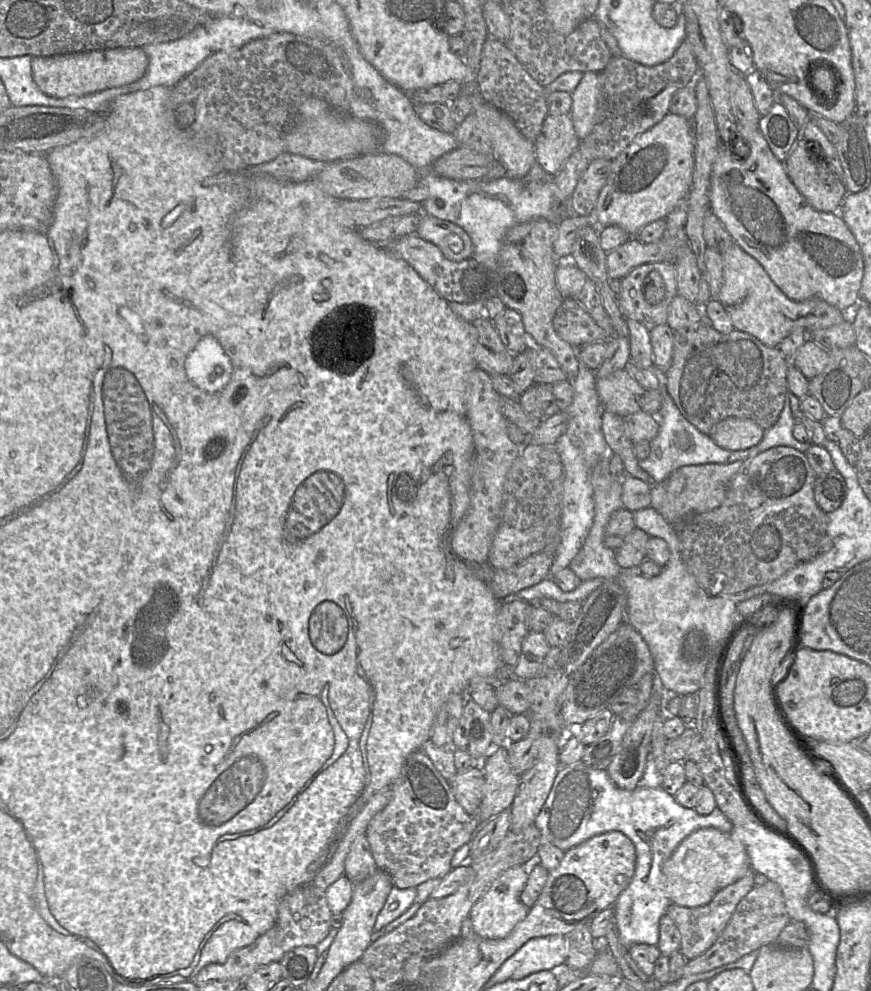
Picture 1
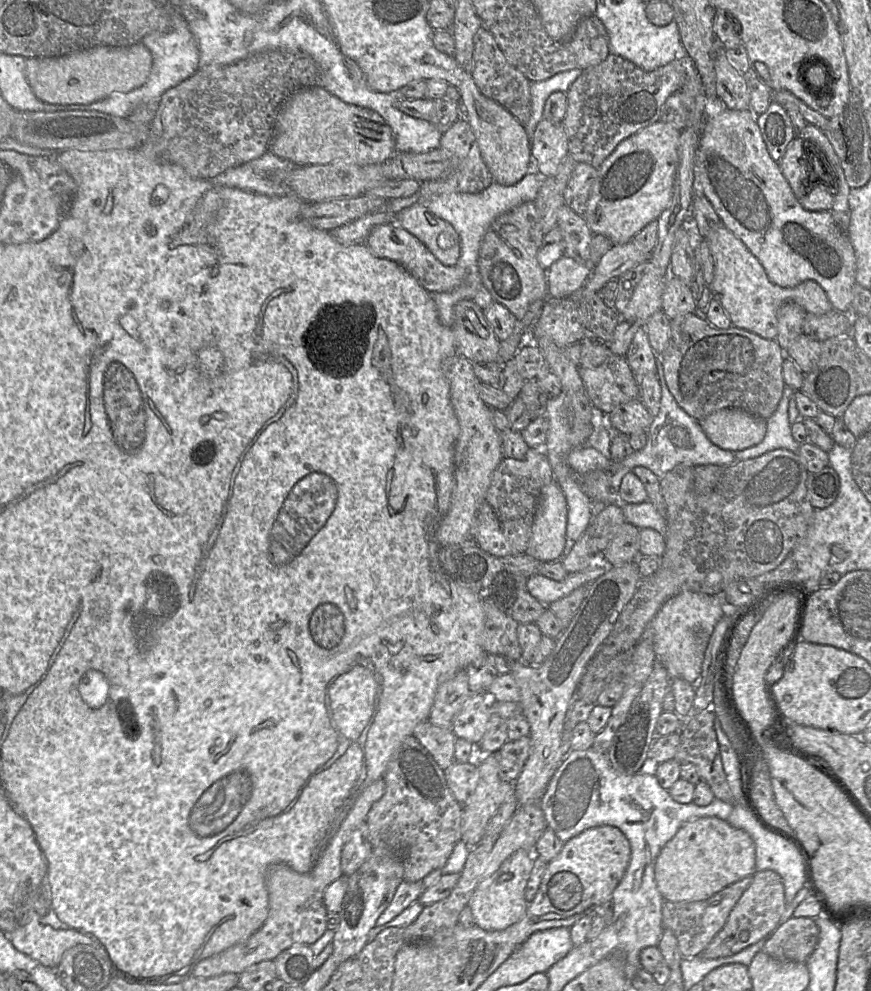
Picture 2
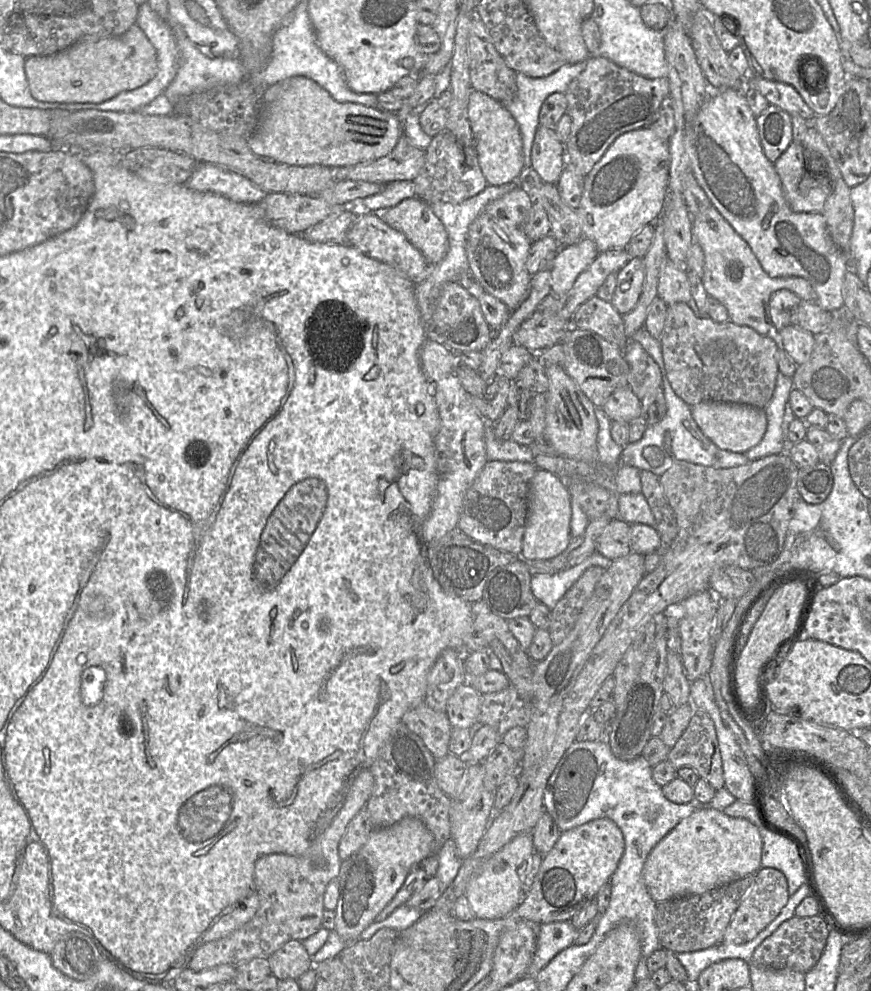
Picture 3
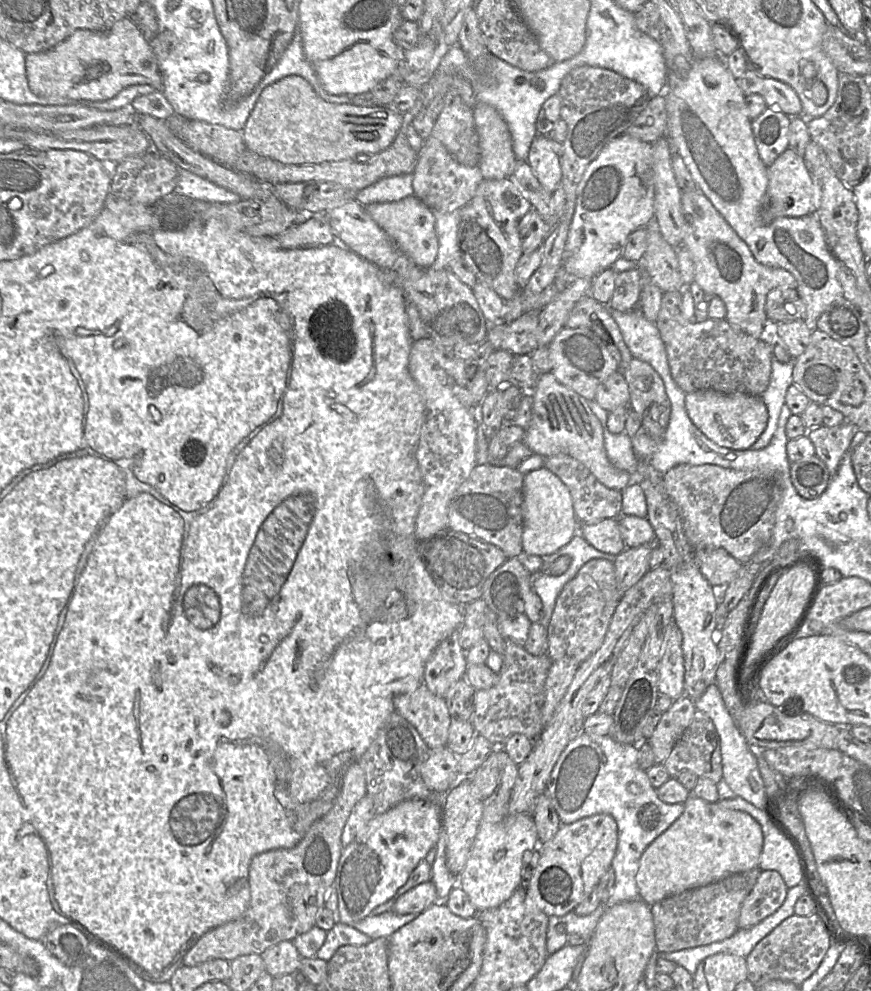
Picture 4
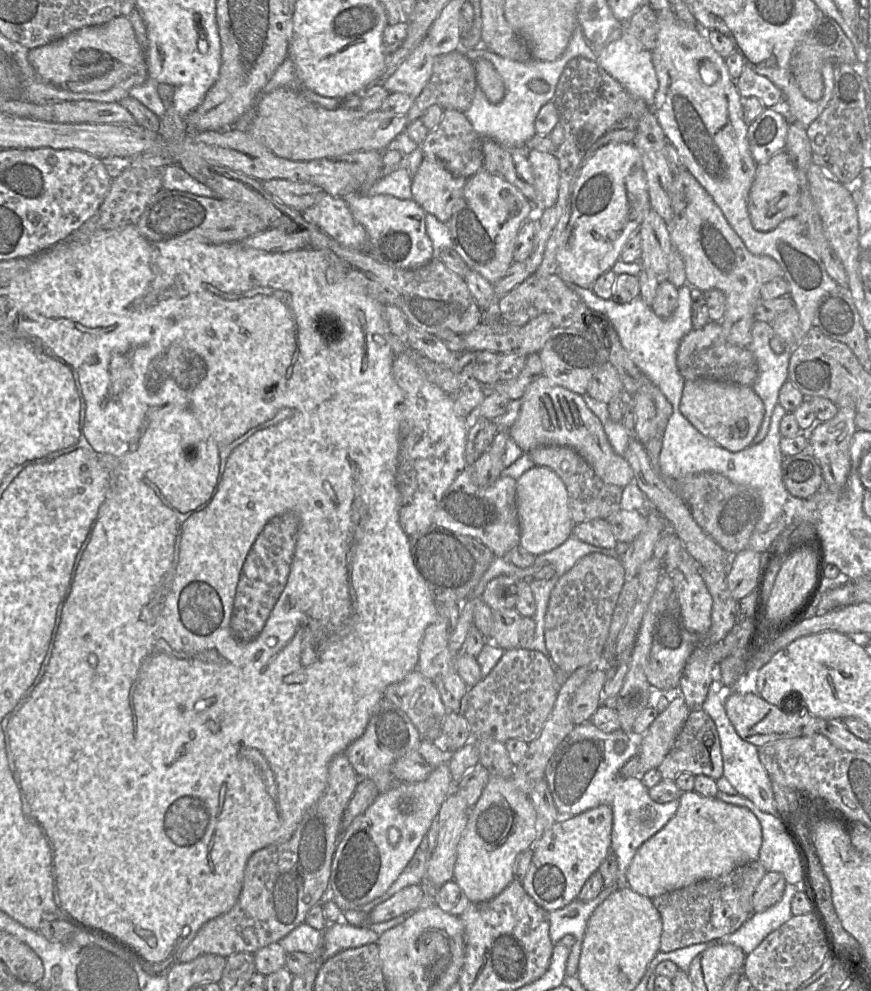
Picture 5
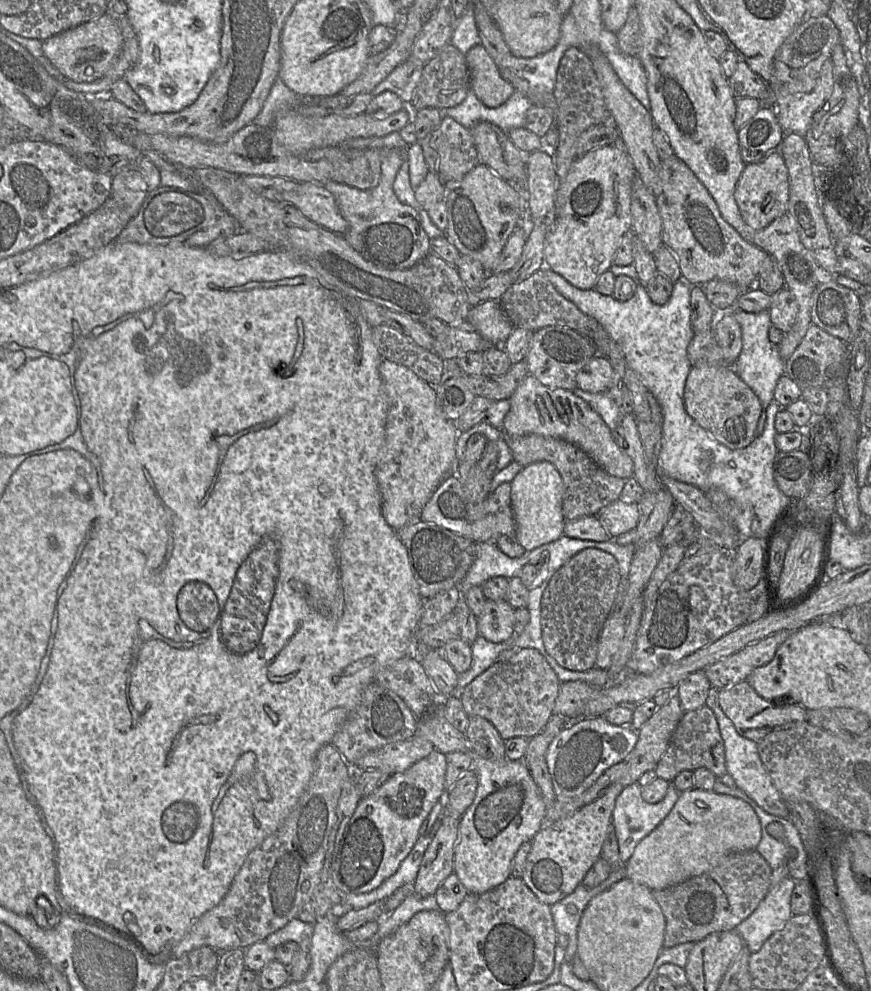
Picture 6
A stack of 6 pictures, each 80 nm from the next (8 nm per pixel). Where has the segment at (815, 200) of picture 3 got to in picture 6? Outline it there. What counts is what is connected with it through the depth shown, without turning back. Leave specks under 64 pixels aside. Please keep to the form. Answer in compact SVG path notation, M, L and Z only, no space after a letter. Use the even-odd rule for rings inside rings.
M773 151L760 162L745 164L736 185L734 197L743 221L755 231L764 229L773 220L787 213L789 180L781 153Z

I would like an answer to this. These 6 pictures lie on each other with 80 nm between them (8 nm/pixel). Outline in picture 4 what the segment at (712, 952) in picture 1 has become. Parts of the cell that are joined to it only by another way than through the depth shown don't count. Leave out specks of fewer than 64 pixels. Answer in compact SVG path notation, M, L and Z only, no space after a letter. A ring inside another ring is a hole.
M761 871L741 906L738 928L749 929L777 911L784 903L788 889L779 872Z

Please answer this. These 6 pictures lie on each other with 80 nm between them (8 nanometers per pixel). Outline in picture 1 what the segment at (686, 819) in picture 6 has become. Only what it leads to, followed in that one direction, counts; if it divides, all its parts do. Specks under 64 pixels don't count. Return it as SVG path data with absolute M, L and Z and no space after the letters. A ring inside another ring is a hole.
M702 828L691 833L679 844L663 864L662 871L666 892L671 902L678 906L694 908L709 903L718 891L744 877L749 869L752 869L749 857L739 840L733 840L730 833L715 828Z

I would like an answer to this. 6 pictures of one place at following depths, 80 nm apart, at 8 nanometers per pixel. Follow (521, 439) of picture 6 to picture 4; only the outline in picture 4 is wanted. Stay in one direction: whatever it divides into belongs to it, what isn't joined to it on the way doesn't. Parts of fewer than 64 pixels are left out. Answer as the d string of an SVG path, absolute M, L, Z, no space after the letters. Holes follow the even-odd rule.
M566 454L543 458L543 465L558 476L567 486L572 498L573 510L577 520L582 523L595 523L602 519L617 518L621 515L621 491L608 488L600 483L580 461Z

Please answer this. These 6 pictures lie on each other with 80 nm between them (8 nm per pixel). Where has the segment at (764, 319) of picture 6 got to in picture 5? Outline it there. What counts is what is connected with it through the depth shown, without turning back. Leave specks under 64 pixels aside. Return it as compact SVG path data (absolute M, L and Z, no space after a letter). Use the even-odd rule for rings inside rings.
M757 320L753 322L752 341L748 348L756 359L758 376L752 388L764 403L765 415L751 445L760 443L766 437L772 413L778 404L779 391L789 380L788 368L793 349L787 349L781 354L775 353L770 347L773 336L774 330L771 323Z

